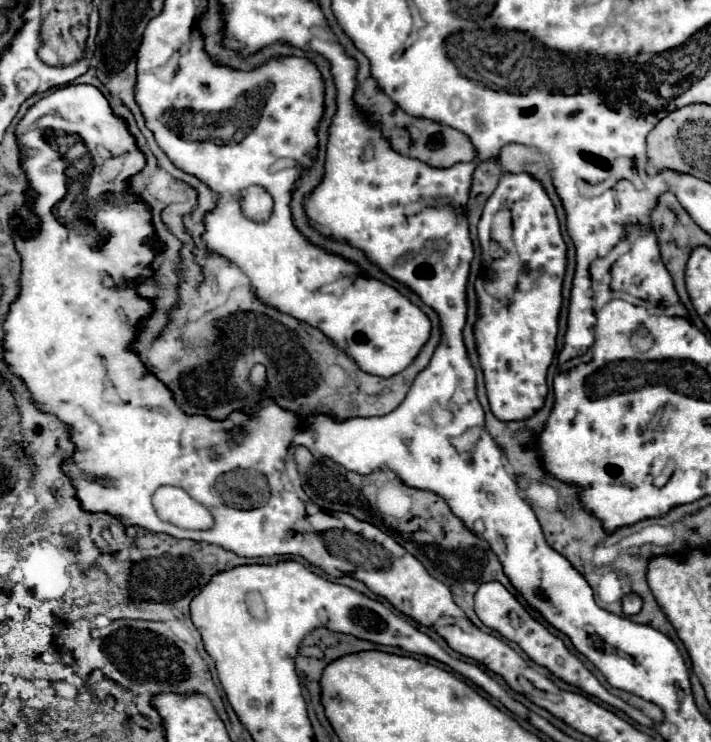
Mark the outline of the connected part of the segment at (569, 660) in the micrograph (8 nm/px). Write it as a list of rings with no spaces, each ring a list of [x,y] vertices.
[[[486,582],[486,584],[480,584],[480,588],[478,588],[476,596],[474,596],[474,612],[478,614],[478,618],[482,620],[484,626],[488,626],[490,630],[498,632],[500,636],[504,636],[504,638],[516,642],[536,664],[548,668],[554,676],[558,676],[558,678],[564,680],[566,684],[572,684],[572,686],[580,688],[582,692],[586,692],[586,694],[590,694],[590,696],[594,696],[594,698],[598,698],[598,700],[602,700],[602,702],[606,702],[606,704],[610,704],[610,706],[614,706],[614,708],[618,708],[618,710],[622,710],[622,712],[626,712],[632,720],[636,720],[636,722],[640,722],[640,724],[644,724],[644,726],[654,726],[654,722],[652,722],[648,716],[644,716],[638,708],[632,708],[632,706],[626,704],[624,700],[612,696],[612,694],[598,682],[598,678],[564,646],[564,642],[562,642],[560,638],[556,638],[554,634],[550,634],[542,624],[538,624],[538,622],[520,606],[520,602],[518,602],[500,582]]]

